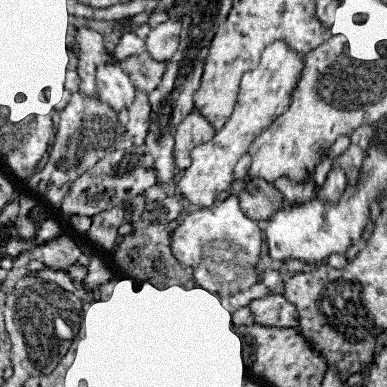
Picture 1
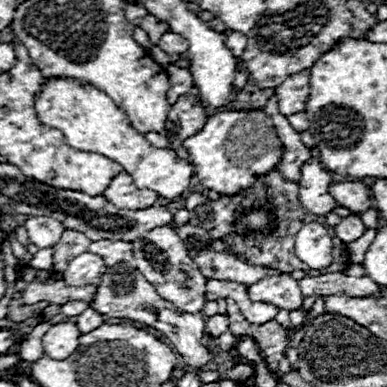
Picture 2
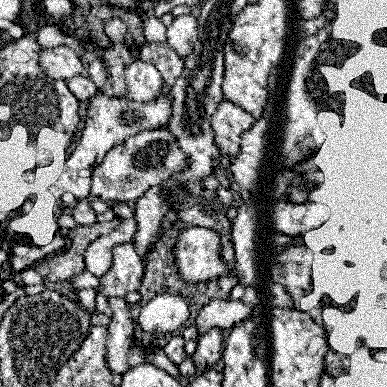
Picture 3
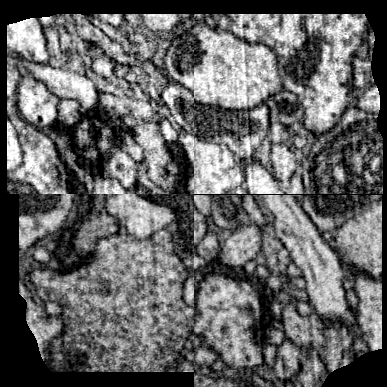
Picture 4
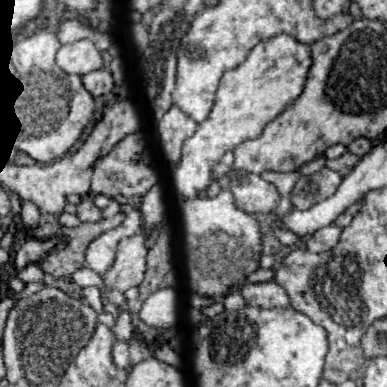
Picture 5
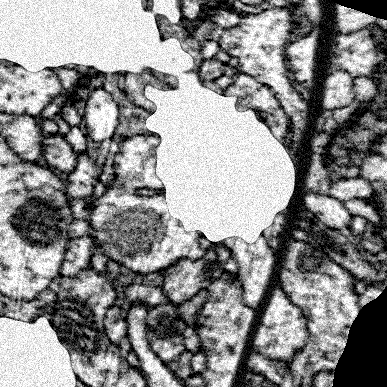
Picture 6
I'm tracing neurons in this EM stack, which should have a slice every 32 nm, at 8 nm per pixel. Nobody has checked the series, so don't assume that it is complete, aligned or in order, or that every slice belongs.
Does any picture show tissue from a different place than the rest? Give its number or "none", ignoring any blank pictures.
4

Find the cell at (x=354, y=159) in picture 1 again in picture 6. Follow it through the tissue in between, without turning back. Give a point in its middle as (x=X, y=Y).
(x=180, y=368)

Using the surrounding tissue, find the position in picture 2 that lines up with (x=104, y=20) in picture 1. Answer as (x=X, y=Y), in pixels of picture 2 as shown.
(x=17, y=282)

